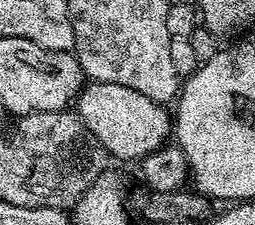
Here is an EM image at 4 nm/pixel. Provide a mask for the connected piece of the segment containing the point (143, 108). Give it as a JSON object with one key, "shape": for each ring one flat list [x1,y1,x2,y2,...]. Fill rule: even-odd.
{"shape":[[88,81,79,91,77,113,108,155,123,162,142,160,145,155,160,150,173,134,173,118,168,107,149,100,149,96,141,96,141,92,133,92,133,88,125,88,125,84]]}

